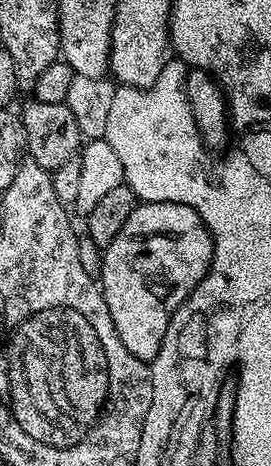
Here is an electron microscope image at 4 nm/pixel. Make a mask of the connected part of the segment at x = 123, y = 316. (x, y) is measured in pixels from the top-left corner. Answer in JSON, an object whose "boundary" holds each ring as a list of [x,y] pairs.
{"boundary":[[[184,203],[135,204],[120,235],[105,246],[100,288],[120,343],[147,363],[160,351],[168,323],[214,262],[214,242],[206,224]]]}

